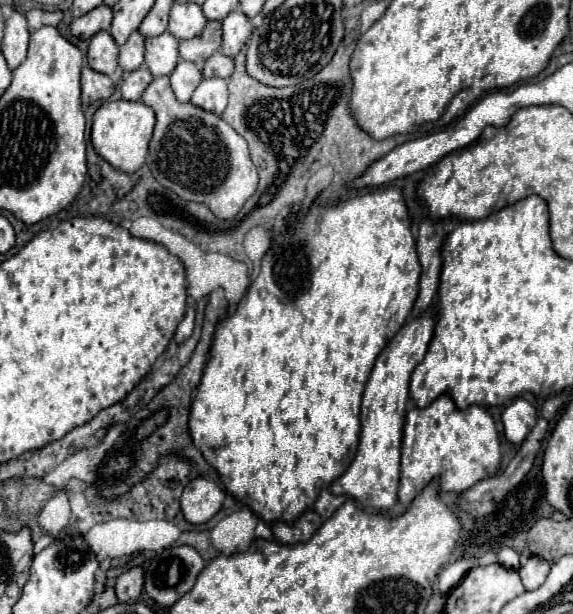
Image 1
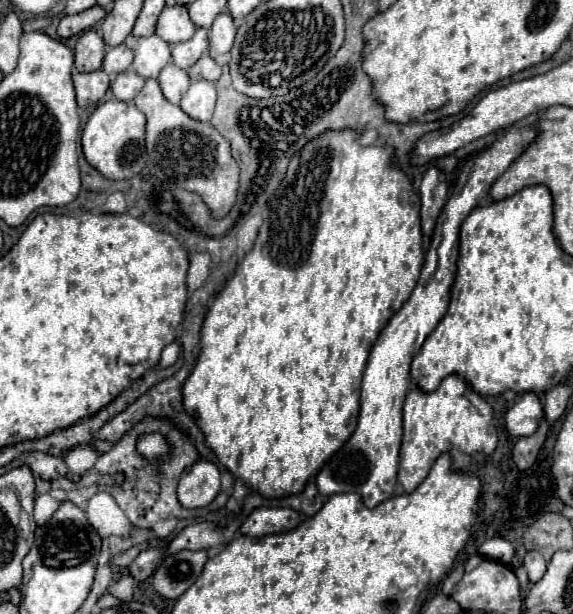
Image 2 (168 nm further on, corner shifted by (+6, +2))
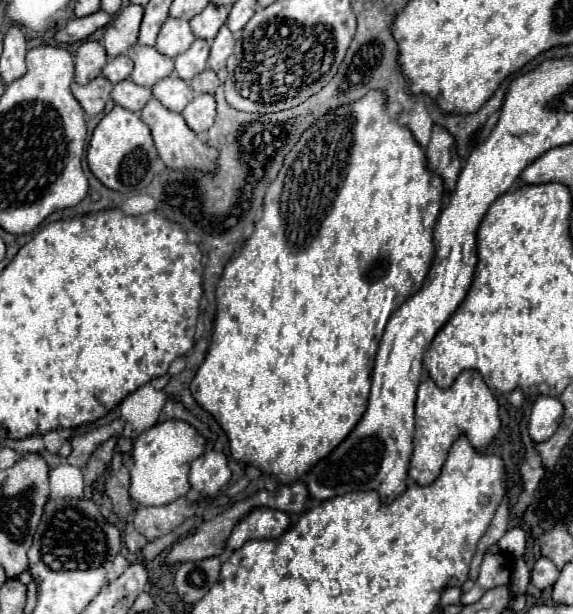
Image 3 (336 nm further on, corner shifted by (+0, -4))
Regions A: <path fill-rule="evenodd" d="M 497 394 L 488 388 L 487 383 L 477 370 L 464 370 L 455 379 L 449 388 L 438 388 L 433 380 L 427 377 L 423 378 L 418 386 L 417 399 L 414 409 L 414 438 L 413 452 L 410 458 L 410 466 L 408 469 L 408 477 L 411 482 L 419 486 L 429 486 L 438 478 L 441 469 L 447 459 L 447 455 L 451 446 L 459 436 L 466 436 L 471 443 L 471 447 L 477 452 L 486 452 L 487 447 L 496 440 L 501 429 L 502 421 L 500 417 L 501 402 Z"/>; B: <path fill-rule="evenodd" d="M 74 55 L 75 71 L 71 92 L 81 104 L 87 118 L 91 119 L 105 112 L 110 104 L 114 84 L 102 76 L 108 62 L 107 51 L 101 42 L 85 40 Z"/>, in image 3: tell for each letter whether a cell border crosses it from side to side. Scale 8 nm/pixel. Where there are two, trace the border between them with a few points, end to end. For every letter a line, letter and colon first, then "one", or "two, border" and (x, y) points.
A: one
B: two, border (101, 75), (99, 74), (85, 83), (73, 81)

